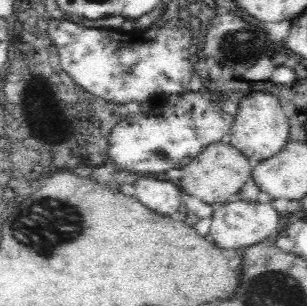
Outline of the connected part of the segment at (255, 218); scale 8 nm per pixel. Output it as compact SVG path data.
M232 199L226 204L213 204L211 227L208 239L219 249L245 249L260 241L266 240L275 230L279 230L281 214L269 203L247 202Z

